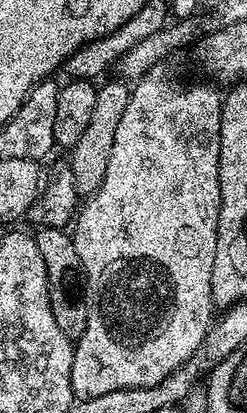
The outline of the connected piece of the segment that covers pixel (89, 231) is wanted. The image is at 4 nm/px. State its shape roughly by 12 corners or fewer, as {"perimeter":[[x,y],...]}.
{"perimeter":[[131,85],[70,235],[77,397],[162,382],[214,323],[220,105]]}

